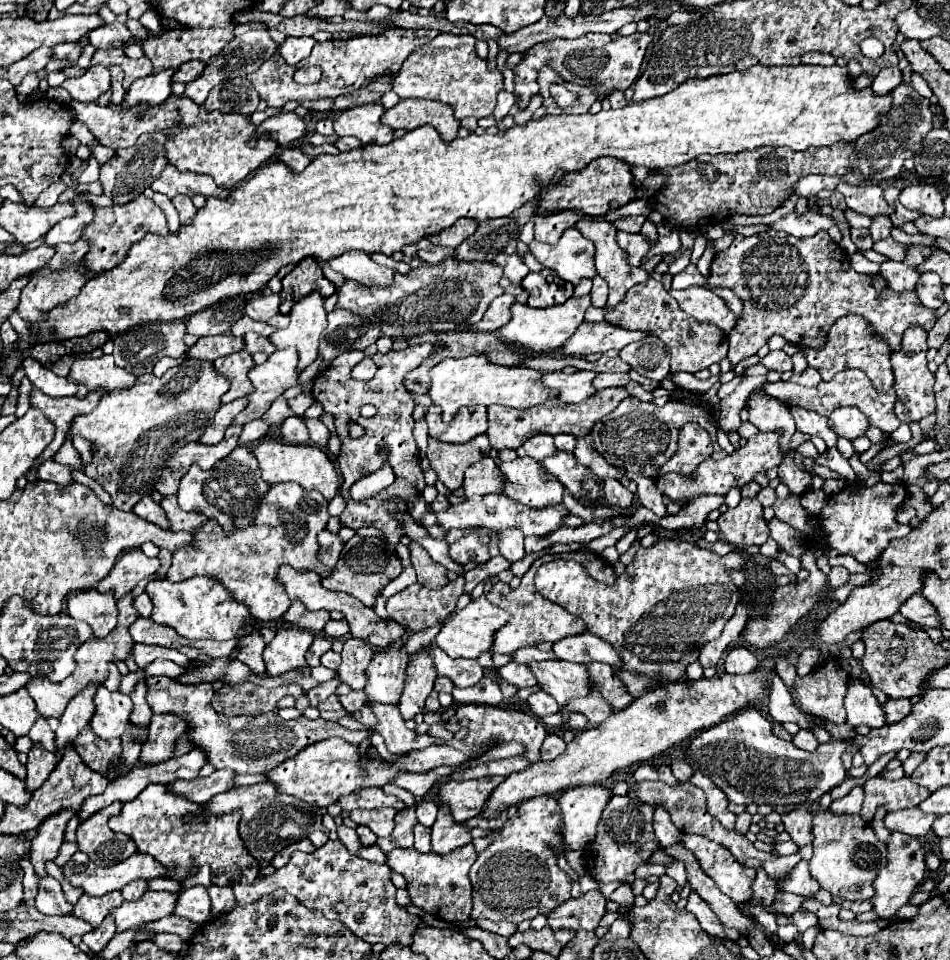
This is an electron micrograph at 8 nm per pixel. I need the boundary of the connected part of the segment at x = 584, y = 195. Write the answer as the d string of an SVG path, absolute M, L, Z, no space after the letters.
M597 158L589 166L579 172L565 174L559 184L551 184L547 192L543 192L539 200L539 212L555 212L555 210L579 210L587 216L603 216L619 206L631 202L637 194L637 186L633 184L635 176L631 174L629 164L615 158Z

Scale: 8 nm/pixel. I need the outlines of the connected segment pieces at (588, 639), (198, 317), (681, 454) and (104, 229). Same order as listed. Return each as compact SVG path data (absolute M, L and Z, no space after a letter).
M583 632L583 634L575 634L575 636L567 636L561 638L557 642L553 642L553 652L557 658L563 660L571 660L571 662L605 662L609 666L617 666L621 664L619 654L615 652L615 648L611 648L611 644L607 644L605 640L601 640L599 636L591 634L591 632Z
M235 296L235 298L221 300L219 304L213 304L211 308L205 308L205 310L193 314L187 320L187 334L195 334L195 336L223 334L239 318L245 316L245 306L247 306L245 296Z
M689 422L679 432L679 450L677 454L659 470L659 476L665 472L677 472L677 474L693 474L697 464L707 460L713 452L711 436L705 428L701 428L695 422Z
M143 194L123 206L115 204L111 208L95 208L93 222L87 226L87 230L83 230L83 238L87 242L91 242L91 248L85 256L85 262L93 272L109 270L123 260L123 256L127 254L127 248L131 244L135 244L137 240L141 240L141 236L145 236L147 232L163 236L167 230L169 228L167 228L165 214L151 198L145 198Z

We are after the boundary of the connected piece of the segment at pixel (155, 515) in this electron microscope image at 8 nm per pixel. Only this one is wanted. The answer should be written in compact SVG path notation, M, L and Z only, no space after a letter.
M143 496L143 498L133 506L133 512L135 512L137 516L141 516L143 520L161 526L163 530L169 528L169 522L167 522L167 518L165 518L163 508L161 508L157 502L153 502L151 496Z

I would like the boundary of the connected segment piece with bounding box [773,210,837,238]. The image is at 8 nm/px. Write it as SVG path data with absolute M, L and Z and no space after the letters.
M791 212L789 216L785 216L783 220L775 222L773 228L775 230L783 230L791 236L815 236L819 230L829 230L831 226L837 226L837 220L833 216L823 216L817 212L805 212L803 216L797 216L795 212Z

